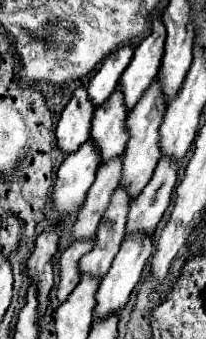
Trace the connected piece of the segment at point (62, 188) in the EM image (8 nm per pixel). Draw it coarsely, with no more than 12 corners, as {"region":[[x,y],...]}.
{"region":[[93,141],[63,159],[53,187],[61,213],[83,205],[101,161]]}

